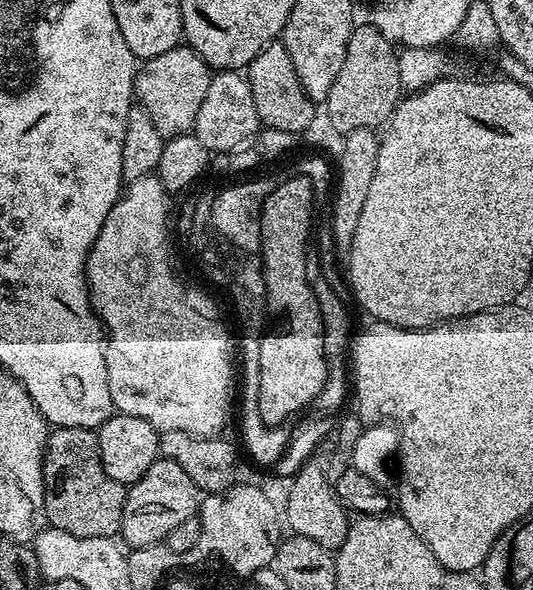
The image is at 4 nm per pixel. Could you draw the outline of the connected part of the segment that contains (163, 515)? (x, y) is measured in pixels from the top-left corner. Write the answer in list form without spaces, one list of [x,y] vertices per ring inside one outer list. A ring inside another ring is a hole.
[[[165,457],[156,460],[150,467],[150,471],[142,475],[142,479],[127,486],[127,491],[119,536],[123,544],[132,549],[167,542],[170,531],[174,531],[178,523],[197,516],[198,490],[196,485],[190,479],[190,475],[186,475],[186,471],[178,467],[178,463]]]

